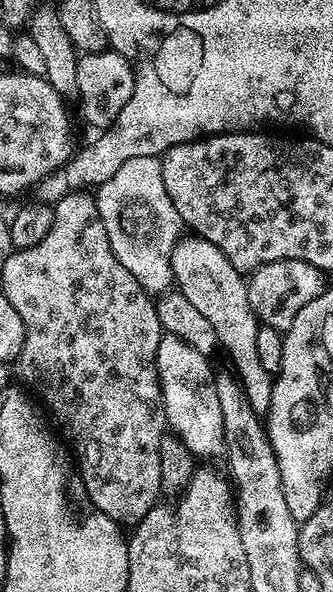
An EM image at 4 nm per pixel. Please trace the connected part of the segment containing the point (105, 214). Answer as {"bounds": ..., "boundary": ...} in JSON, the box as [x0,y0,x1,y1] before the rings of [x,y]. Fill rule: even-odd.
{"bounds":[95,156,185,296],"boundary":[[[141,156],[133,160],[125,160],[125,164],[121,164],[118,172],[106,184],[98,187],[95,203],[105,224],[105,232],[109,236],[113,256],[117,256],[121,264],[125,264],[126,270],[133,272],[133,280],[137,280],[137,284],[141,284],[141,288],[152,296],[162,296],[170,291],[175,280],[171,267],[173,248],[179,243],[185,227],[177,208],[173,208],[173,200],[169,200],[169,192],[165,192],[160,159]]]}

